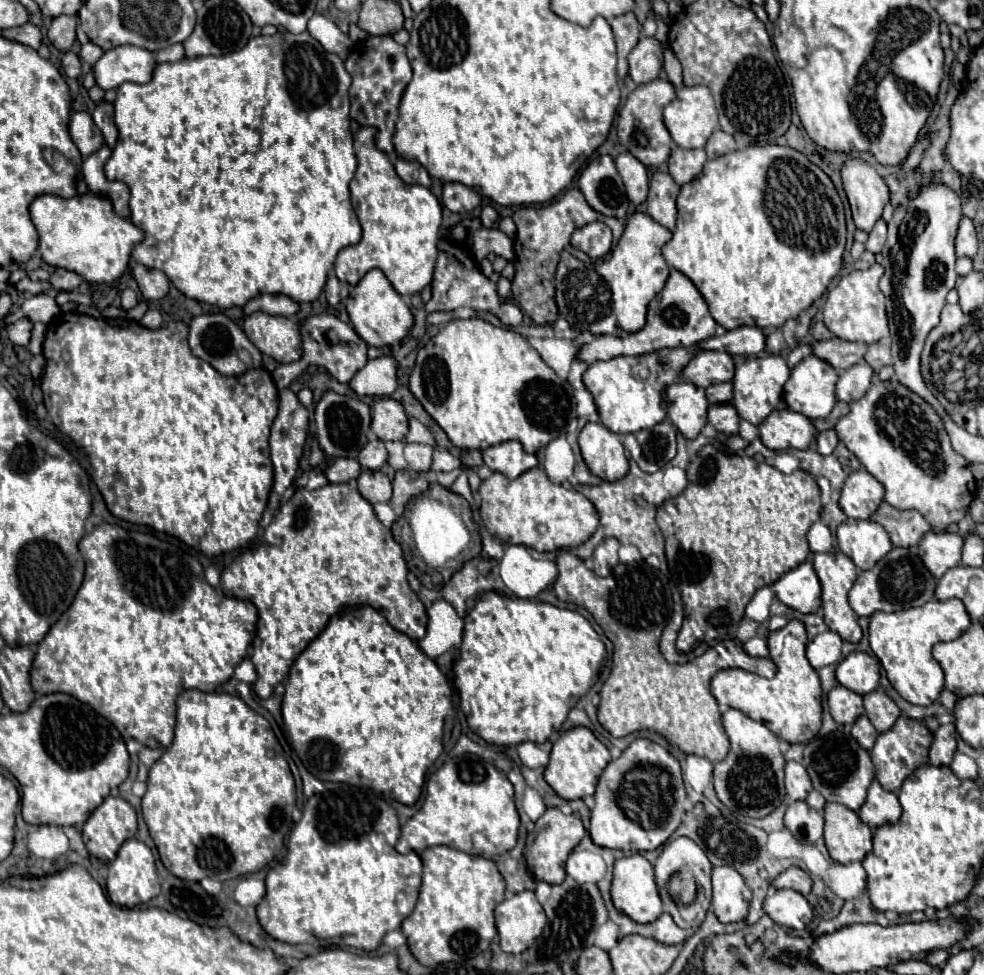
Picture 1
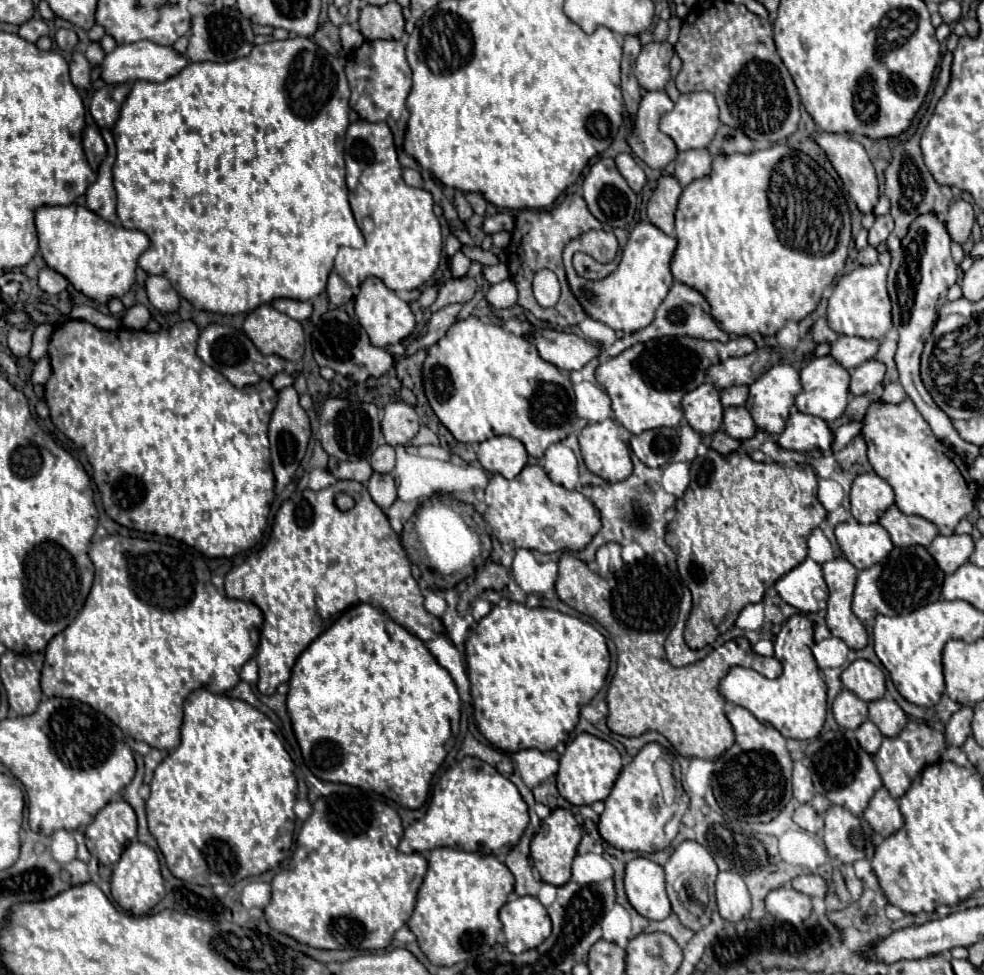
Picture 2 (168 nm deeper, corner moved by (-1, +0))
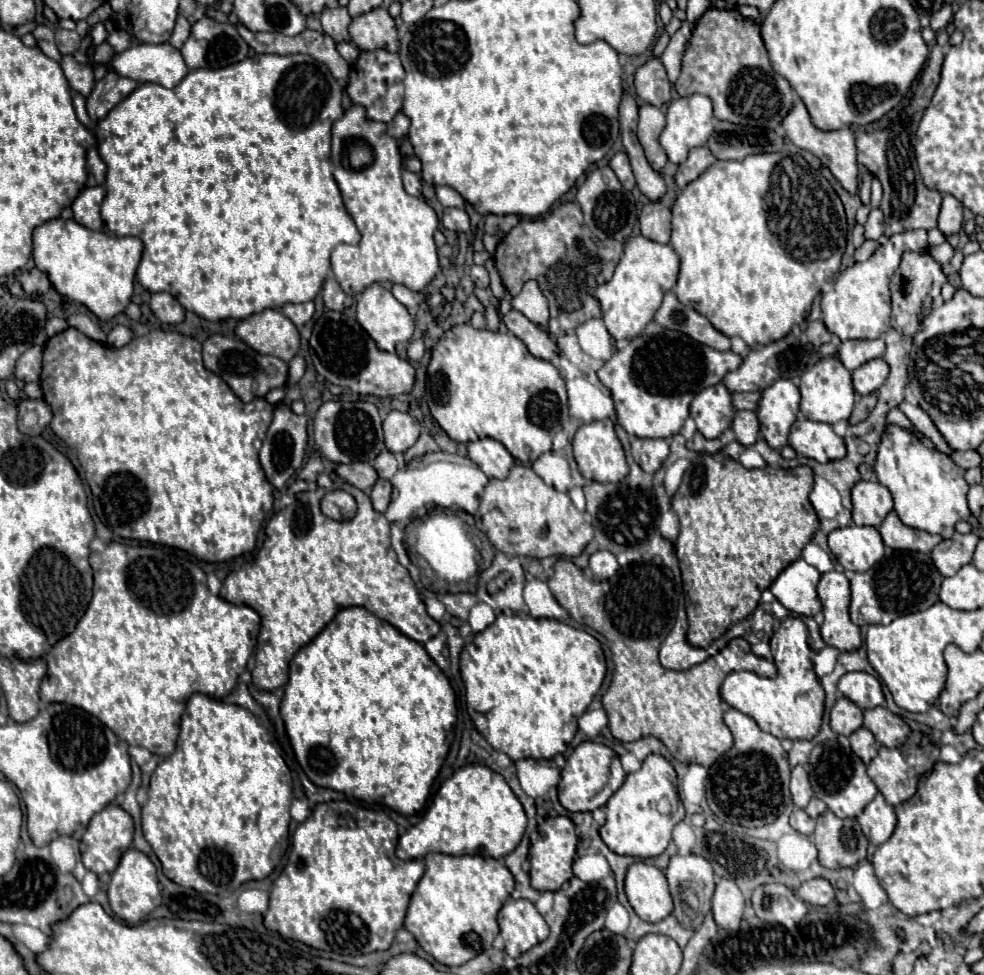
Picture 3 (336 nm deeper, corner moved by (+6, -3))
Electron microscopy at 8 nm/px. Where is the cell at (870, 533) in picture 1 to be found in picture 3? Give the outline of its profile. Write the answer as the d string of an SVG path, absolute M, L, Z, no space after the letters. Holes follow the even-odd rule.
M846 526L828 534L828 546L844 570L866 572L884 556L880 532L872 526Z

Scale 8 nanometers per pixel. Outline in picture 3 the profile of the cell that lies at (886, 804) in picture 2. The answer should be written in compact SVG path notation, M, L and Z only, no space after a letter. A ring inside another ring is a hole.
M878 794L866 808L864 812L857 817L857 821L862 826L862 832L868 836L872 844L882 844L886 842L894 828L896 828L896 814L890 804L886 804L884 796Z

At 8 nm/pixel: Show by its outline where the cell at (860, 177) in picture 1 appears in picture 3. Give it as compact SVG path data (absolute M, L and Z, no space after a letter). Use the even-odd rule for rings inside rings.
M798 102L792 112L784 118L784 130L788 134L788 138L802 150L812 152L814 156L820 158L820 162L834 174L834 178L842 184L842 188L850 194L858 192L858 162L856 162L856 146L854 146L854 136L850 128L842 128L842 130L832 130L832 132L822 132L818 130L810 116L808 110L802 102Z

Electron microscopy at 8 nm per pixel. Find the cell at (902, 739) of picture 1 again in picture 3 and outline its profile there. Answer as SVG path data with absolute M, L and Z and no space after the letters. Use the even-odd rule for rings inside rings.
M910 732L908 738L906 738L906 742L902 746L898 746L898 748L886 748L886 746L882 746L878 750L878 756L868 764L868 776L878 786L878 790L886 798L886 802L892 804L892 806L896 806L896 804L908 800L910 796L914 796L918 778L922 774L930 772L932 766L936 764L936 760L938 760L938 744L932 742L922 732Z

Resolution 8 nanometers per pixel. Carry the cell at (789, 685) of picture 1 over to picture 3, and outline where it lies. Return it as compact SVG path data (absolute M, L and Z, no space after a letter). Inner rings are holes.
M788 616L774 632L770 648L778 666L776 678L760 678L754 672L732 672L722 682L722 700L754 718L764 732L770 732L780 740L812 740L818 734L824 716L824 690L812 668L806 624L798 616Z

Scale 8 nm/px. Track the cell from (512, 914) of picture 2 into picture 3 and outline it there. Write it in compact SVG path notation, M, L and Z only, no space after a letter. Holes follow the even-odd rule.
M526 899L508 900L498 912L498 926L512 958L546 940L550 932L536 906Z

